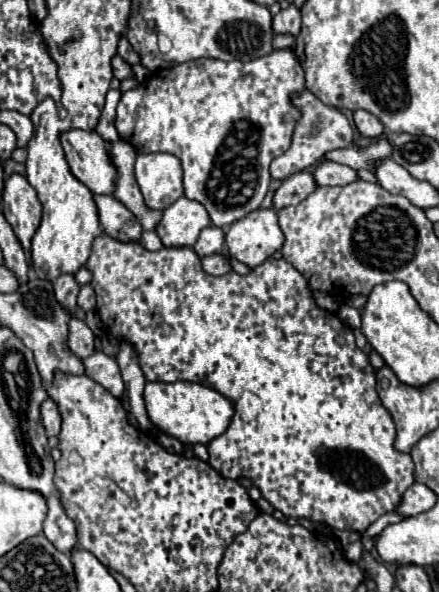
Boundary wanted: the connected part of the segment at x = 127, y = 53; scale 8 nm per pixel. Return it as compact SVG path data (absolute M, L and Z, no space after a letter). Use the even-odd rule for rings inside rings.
M121 35L121 37L119 37L119 41L121 41L121 43L117 45L117 53L119 53L119 55L121 55L129 65L139 63L139 55L133 51L133 47L131 47L131 45L129 45L129 41L125 39L125 35ZM125 41L127 41L127 43L125 43ZM123 43L125 43L125 45L123 45Z

